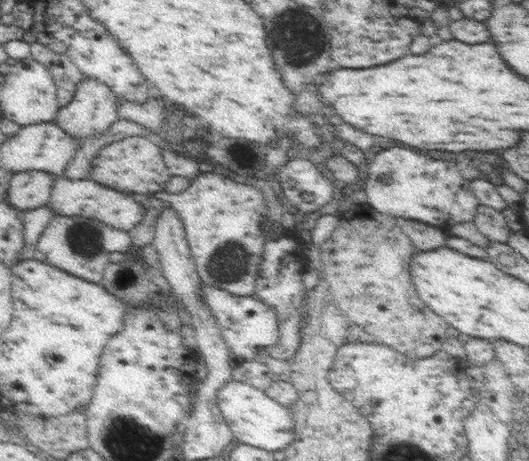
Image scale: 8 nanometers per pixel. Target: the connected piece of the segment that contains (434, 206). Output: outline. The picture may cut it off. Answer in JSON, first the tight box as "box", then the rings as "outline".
{"box":[364,146,480,227],"outline":[[[398,146],[374,154],[374,160],[368,164],[366,170],[364,190],[368,198],[366,209],[374,209],[379,213],[388,212],[402,218],[414,218],[434,226],[444,224],[447,227],[448,222],[452,225],[472,222],[477,206],[480,205],[470,188],[470,182],[462,178],[454,162],[432,160]]]}

